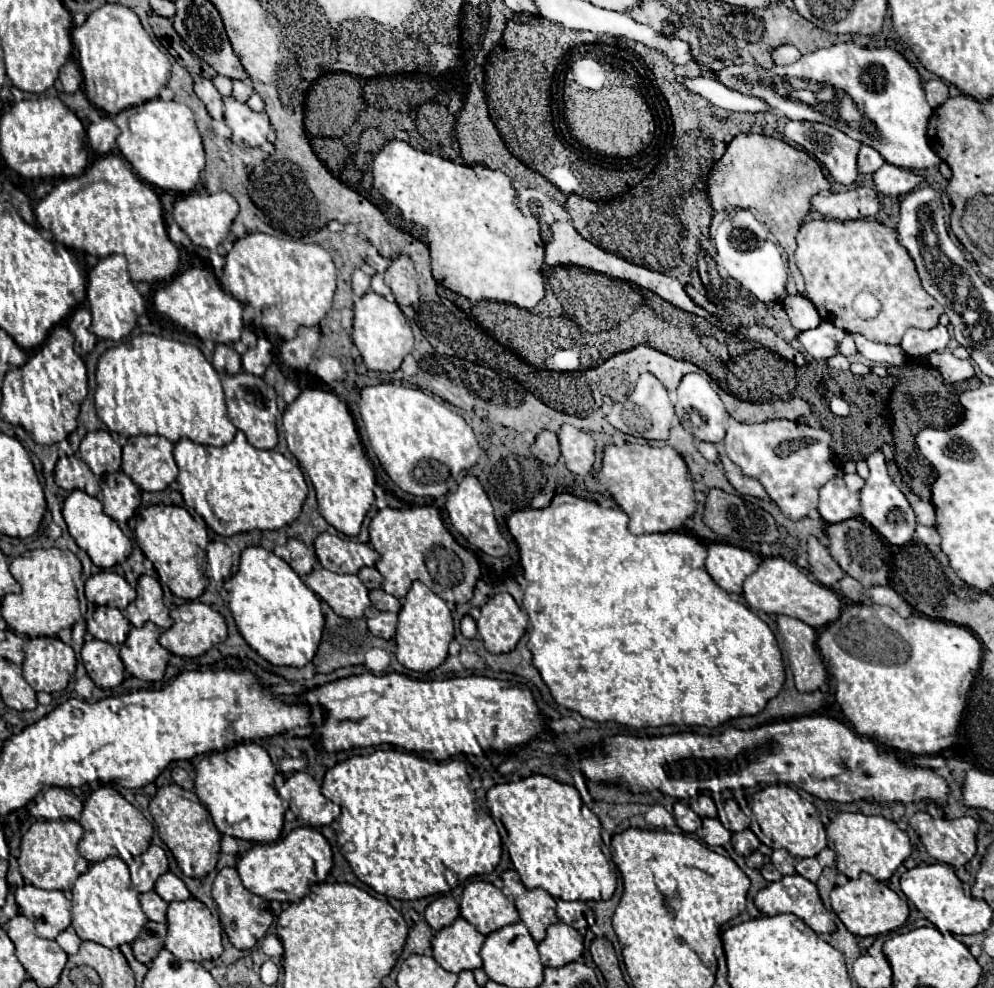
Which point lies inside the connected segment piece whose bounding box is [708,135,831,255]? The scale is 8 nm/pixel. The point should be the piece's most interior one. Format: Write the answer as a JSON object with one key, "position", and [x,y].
{"position":[757,170]}

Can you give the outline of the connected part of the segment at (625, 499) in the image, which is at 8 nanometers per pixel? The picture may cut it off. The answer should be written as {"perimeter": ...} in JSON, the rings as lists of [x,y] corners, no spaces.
{"perimeter":[[[628,443],[624,447],[610,445],[604,449],[600,483],[612,493],[620,509],[630,517],[630,531],[634,535],[644,533],[668,533],[678,531],[688,517],[696,511],[692,475],[680,453],[674,447],[650,447]]]}

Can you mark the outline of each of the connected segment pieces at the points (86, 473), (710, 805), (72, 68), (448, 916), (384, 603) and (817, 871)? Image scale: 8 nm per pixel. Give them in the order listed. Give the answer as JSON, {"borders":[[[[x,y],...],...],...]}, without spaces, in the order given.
{"borders":[[[[62,455],[56,463],[54,475],[56,475],[56,483],[66,491],[80,489],[94,497],[100,491],[100,479],[90,471],[90,467],[82,459],[78,459],[74,455],[72,457]]],[[[700,794],[698,796],[698,802],[696,807],[696,812],[701,818],[705,817],[717,817],[717,808],[713,800],[706,795]]],[[[70,59],[66,65],[62,65],[60,69],[60,83],[62,83],[62,89],[66,93],[74,93],[80,89],[82,85],[82,73],[80,73],[80,67],[74,59]]],[[[440,895],[426,907],[426,921],[434,931],[440,931],[442,927],[454,923],[456,917],[460,917],[458,903],[452,899],[452,895]]],[[[382,589],[370,591],[370,601],[372,601],[372,605],[374,605],[378,611],[392,611],[392,613],[398,613],[398,611],[402,609],[400,599],[388,595],[388,593],[382,591]]],[[[812,857],[812,859],[798,859],[796,871],[798,871],[802,877],[810,879],[812,883],[816,883],[818,877],[822,875],[822,867],[820,867],[820,863],[818,863],[814,857]]]]}

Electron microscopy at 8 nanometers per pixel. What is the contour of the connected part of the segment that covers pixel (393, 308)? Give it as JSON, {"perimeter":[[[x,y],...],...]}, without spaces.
{"perimeter":[[[368,291],[354,303],[352,339],[360,351],[366,367],[372,371],[380,371],[380,373],[396,371],[402,365],[404,357],[408,353],[412,353],[412,349],[414,349],[412,329],[404,317],[404,313],[400,311],[400,307],[392,301],[386,301],[382,295],[378,295],[374,291]]]}

